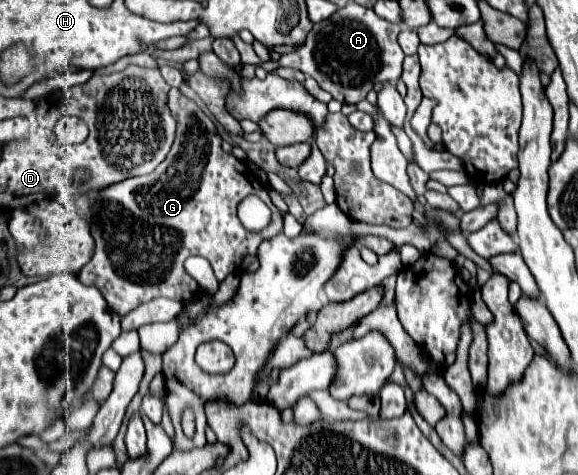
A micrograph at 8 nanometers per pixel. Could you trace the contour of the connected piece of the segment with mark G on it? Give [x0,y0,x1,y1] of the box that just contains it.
[78,89,285,315]

